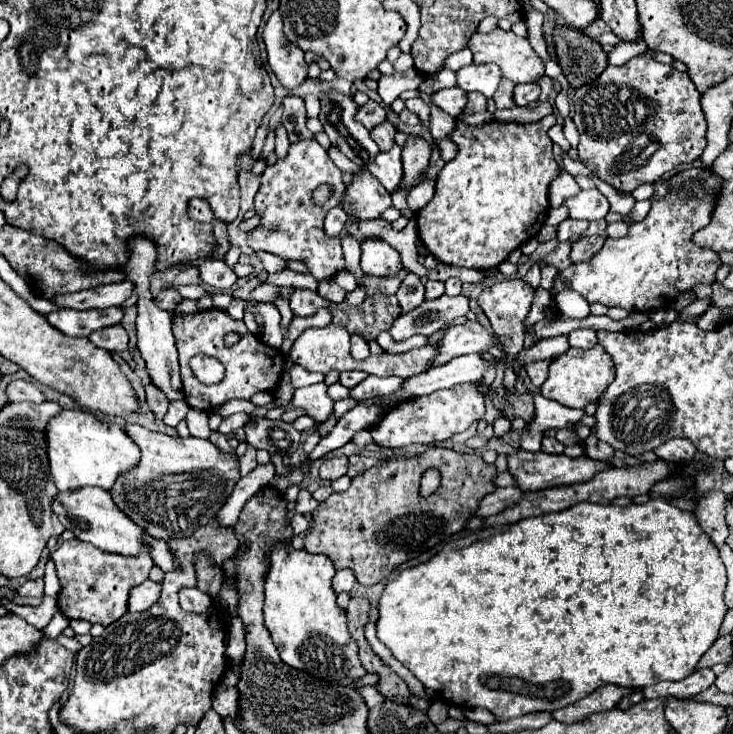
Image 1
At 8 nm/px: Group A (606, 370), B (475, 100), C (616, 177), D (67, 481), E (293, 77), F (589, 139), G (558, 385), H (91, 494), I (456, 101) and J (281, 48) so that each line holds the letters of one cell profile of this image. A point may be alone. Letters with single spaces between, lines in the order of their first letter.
A G
B
C F
D
E J
H
I

